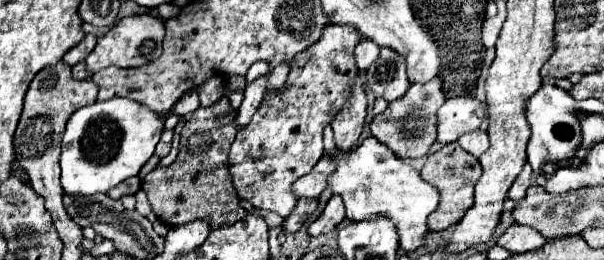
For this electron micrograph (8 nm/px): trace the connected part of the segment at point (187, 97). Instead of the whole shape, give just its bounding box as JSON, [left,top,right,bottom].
[175,91,199,115]

